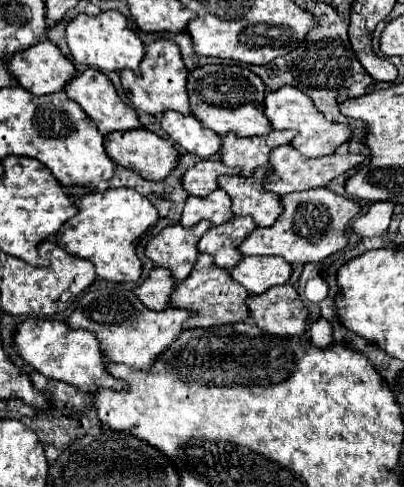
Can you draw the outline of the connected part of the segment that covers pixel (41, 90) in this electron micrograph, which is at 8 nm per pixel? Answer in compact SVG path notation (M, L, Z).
M42 41L30 47L8 63L16 81L34 95L50 95L64 89L76 75L76 67L68 61L52 41Z

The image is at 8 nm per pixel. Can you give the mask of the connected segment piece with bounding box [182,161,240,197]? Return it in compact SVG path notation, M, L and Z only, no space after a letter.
M200 161L186 171L182 183L190 195L206 197L214 189L218 189L218 177L222 175L240 175L240 171L226 167L222 161Z

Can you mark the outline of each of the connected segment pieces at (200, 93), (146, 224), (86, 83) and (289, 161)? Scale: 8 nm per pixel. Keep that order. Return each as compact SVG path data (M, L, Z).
M236 63L198 67L188 75L188 95L192 113L220 137L228 133L234 133L238 137L262 137L272 131L270 121L262 109L266 85L256 73L246 67L240 67Z
M126 187L106 189L104 193L96 191L96 193L84 195L76 205L78 205L80 213L58 231L54 241L62 249L66 249L68 253L92 261L96 265L96 271L98 271L100 279L106 279L106 281L112 281L112 283L136 283L142 275L142 263L140 263L140 257L136 255L136 243L150 227L154 227L158 223L156 207L144 195L138 195L138 191L126 189Z
M86 69L84 73L78 73L64 89L68 93L70 99L74 99L98 125L98 129L102 131L102 135L108 135L112 131L130 131L130 129L138 129L140 121L138 121L138 113L128 107L120 95L116 93L112 81L98 69Z
M282 145L282 147L274 149L274 155L270 155L270 169L274 173L264 181L264 187L278 193L278 195L288 195L288 193L294 193L294 191L306 191L306 189L312 189L312 187L326 187L332 179L336 179L342 173L358 167L362 161L364 161L364 155L360 155L360 153L346 153L346 155L332 153L332 155L326 155L326 157L310 159L310 157L304 157L292 145Z

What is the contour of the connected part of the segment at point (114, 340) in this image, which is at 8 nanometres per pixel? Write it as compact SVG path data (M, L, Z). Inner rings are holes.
M98 287L82 295L78 307L68 319L74 329L94 331L100 339L104 357L110 363L126 363L136 369L150 369L154 361L180 337L184 331L184 321L194 313L186 309L170 307L166 311L148 309L130 289L120 287Z

